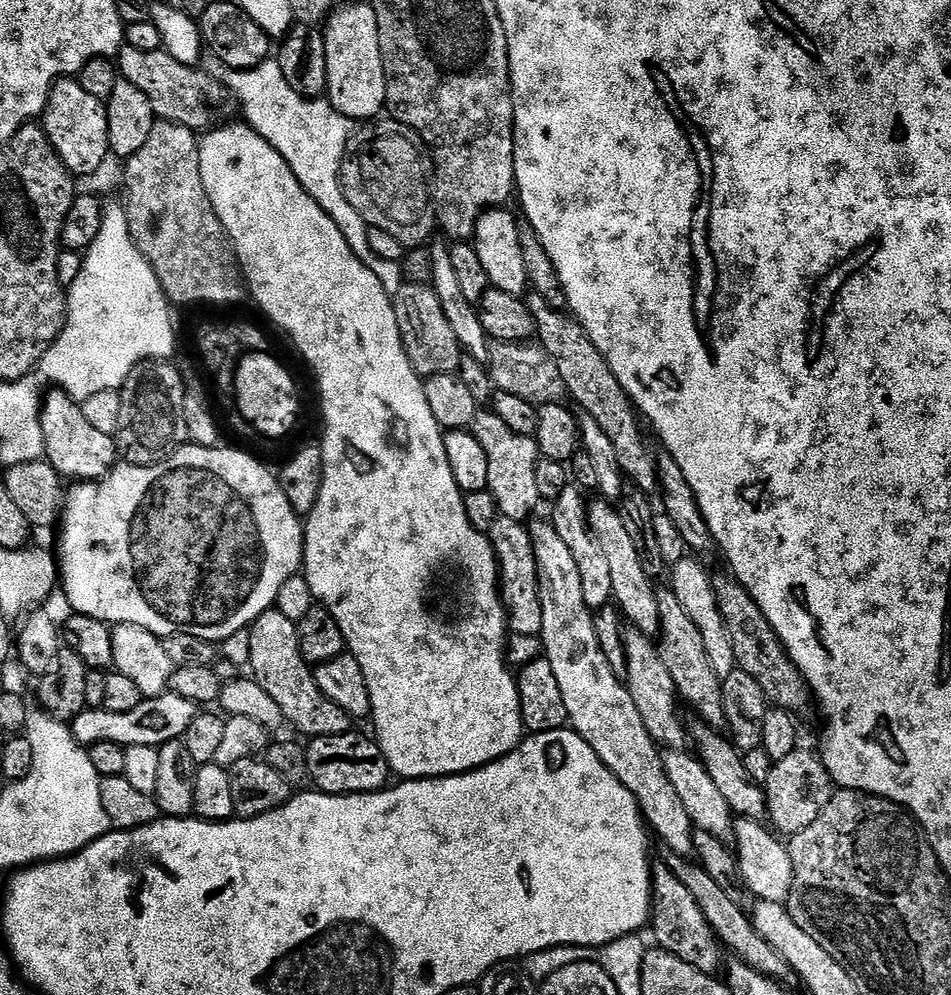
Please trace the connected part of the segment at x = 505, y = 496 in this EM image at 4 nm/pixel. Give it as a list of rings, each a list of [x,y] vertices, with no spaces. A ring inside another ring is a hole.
[[[490,410],[477,411],[470,431],[478,438],[478,442],[482,443],[483,450],[490,458],[488,489],[494,494],[501,515],[514,518],[520,523],[527,521],[534,514],[534,508],[541,503],[534,473],[540,459],[535,437],[514,433],[502,418],[498,418]]]

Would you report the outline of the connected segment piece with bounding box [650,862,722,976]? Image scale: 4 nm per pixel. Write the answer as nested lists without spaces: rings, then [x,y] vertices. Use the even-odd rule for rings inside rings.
[[[661,862],[652,866],[652,914],[650,929],[656,935],[656,943],[665,948],[674,958],[682,958],[682,962],[690,962],[694,970],[702,970],[702,974],[716,976],[720,968],[720,952],[722,943],[706,920],[706,915],[698,906],[697,899],[687,890],[685,883],[672,874],[671,870]]]

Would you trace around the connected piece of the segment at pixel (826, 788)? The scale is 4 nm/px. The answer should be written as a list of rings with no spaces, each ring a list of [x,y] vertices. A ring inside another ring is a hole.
[[[804,746],[797,747],[794,754],[775,761],[770,770],[770,778],[762,787],[768,803],[767,819],[772,820],[771,827],[784,838],[791,838],[806,830],[806,826],[810,826],[810,822],[822,814],[834,791],[832,776],[819,755],[815,751],[807,752]]]

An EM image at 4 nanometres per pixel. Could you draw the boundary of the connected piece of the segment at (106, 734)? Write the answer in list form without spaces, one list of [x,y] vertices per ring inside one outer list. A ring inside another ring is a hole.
[[[166,691],[160,696],[149,696],[134,710],[126,710],[126,714],[114,714],[103,710],[86,710],[71,721],[70,727],[74,738],[80,744],[91,746],[98,743],[121,744],[124,748],[130,746],[154,746],[171,740],[179,740],[184,731],[194,722],[198,714],[198,705],[186,702],[186,698],[178,698],[178,694]]]

